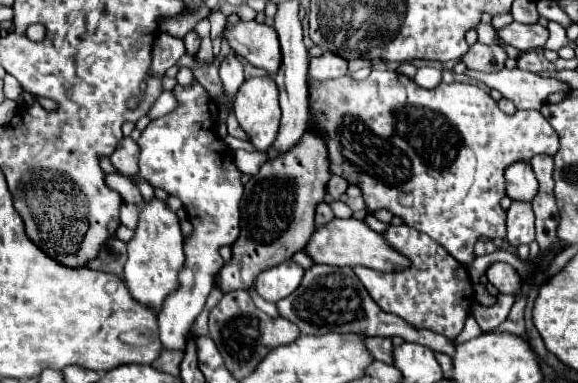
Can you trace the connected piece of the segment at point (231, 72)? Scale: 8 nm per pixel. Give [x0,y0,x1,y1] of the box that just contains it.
[219,54,245,100]

